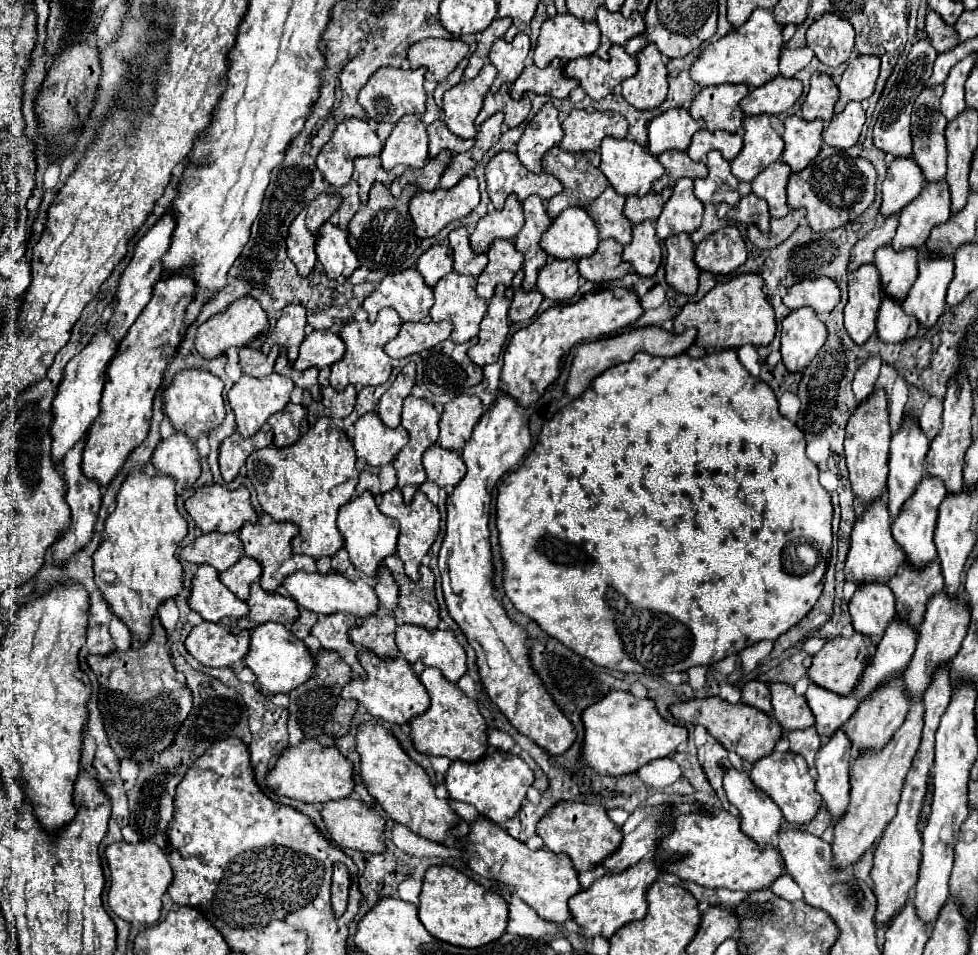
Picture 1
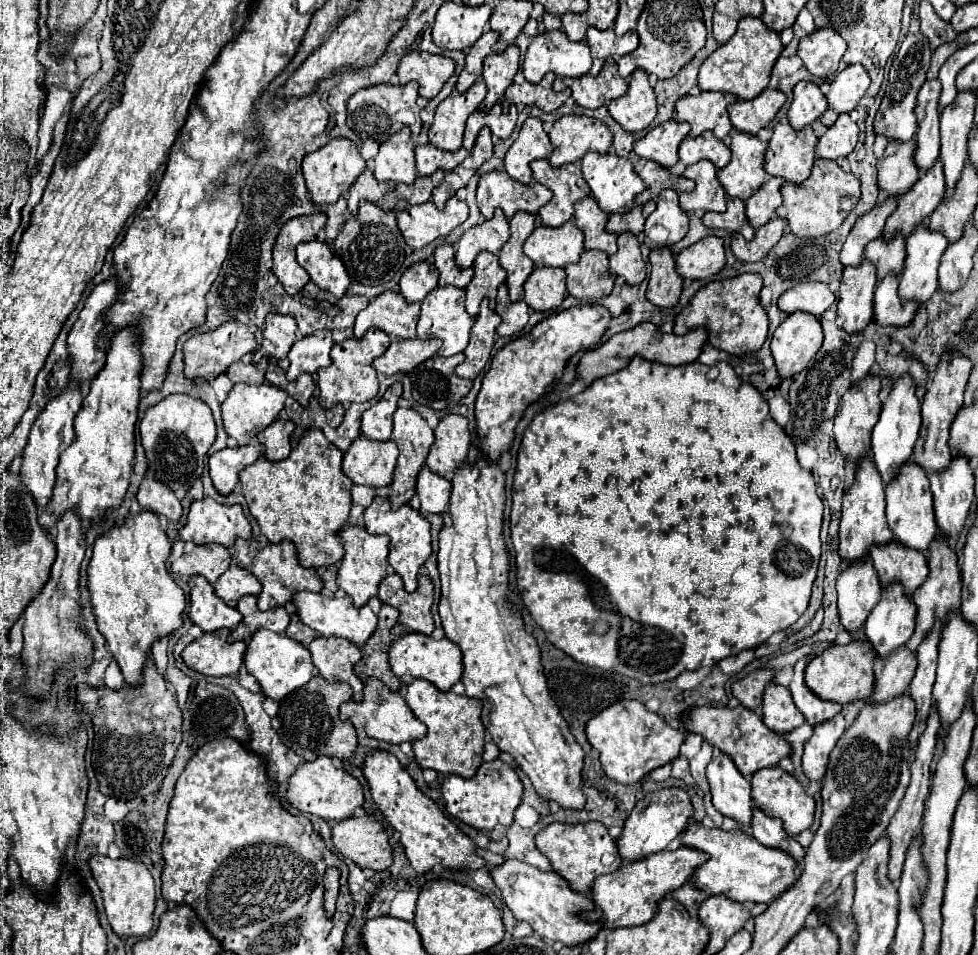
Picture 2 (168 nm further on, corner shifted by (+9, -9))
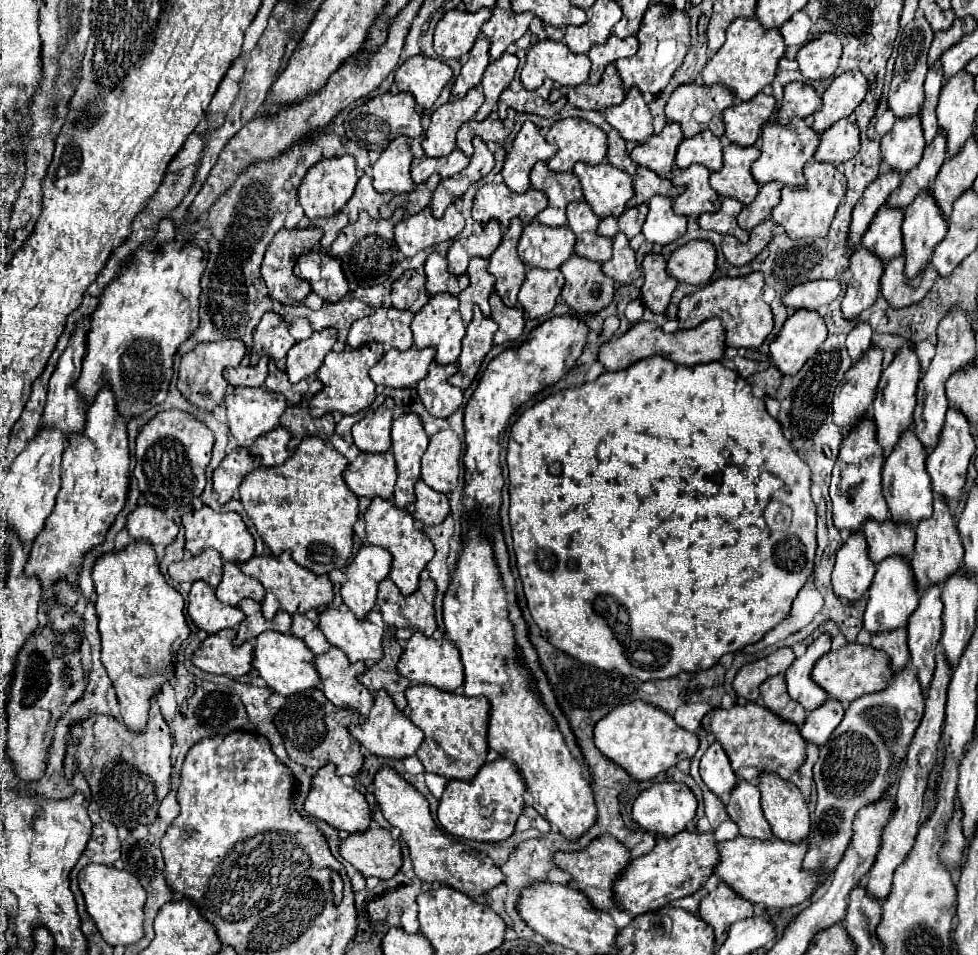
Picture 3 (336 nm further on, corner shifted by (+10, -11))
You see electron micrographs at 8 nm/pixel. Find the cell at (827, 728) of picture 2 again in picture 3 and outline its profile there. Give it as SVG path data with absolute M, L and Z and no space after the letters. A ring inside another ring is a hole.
M827 699L823 703L823 707L819 707L817 711L811 711L807 715L807 719L801 727L801 737L807 743L813 743L813 745L821 747L823 743L827 743L831 733L837 729L843 715L845 715L843 703L837 701L837 699Z

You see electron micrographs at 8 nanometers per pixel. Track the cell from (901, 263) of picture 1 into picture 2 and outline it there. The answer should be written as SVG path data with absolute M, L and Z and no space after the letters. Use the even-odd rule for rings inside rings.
M880 237L878 241L866 245L864 257L876 265L878 279L888 275L890 271L900 273L906 259L906 239L894 237L894 241L886 241L884 237Z

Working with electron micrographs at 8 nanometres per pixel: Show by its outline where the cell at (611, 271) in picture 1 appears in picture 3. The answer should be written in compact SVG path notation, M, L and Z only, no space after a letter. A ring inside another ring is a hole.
M571 255L571 259L561 265L561 273L565 275L561 297L579 315L597 313L613 301L615 281L601 271L599 261Z

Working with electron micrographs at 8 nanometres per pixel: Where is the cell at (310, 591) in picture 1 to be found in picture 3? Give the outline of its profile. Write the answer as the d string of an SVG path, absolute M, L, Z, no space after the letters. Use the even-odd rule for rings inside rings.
M325 609L317 613L317 627L325 635L325 639L333 645L345 651L345 655L355 663L355 661L365 661L373 663L381 657L381 643L383 643L383 631L385 623L379 611L369 611L369 615L359 621L351 611L341 611L341 609Z

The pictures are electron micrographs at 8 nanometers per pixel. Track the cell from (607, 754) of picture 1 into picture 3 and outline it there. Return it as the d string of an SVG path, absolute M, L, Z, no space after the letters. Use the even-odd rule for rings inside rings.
M643 701L615 707L609 715L597 721L595 727L597 749L615 765L623 767L635 781L649 781L683 759L691 759L699 747L695 733L689 733L673 721L667 713Z

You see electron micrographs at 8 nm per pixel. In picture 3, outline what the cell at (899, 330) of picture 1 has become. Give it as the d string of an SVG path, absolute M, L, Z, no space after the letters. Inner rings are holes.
M897 257L885 265L885 273L881 277L881 295L893 309L921 303L921 299L929 293L937 279L937 271L933 271L933 265L929 265L927 271L923 271L917 279L905 279L903 267L905 259Z

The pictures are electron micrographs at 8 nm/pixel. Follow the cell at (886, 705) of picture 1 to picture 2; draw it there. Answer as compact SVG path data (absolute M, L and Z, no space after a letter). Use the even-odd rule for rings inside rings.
M902 645L902 649L896 649L890 653L890 657L876 657L874 661L874 675L876 675L876 687L872 697L868 697L874 703L890 701L896 695L902 695L916 671L916 657L910 649Z

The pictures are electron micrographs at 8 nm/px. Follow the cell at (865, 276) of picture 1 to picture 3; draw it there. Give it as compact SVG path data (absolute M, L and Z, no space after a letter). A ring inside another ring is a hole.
M863 247L849 259L851 279L847 283L847 293L841 303L841 311L847 321L855 321L861 311L869 309L879 297L879 279L883 275L883 263L877 255L869 255Z

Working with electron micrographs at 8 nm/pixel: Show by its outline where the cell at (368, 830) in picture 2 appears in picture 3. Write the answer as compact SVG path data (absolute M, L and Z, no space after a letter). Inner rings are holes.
M383 827L351 833L341 841L339 853L365 877L391 879L401 867L401 845Z

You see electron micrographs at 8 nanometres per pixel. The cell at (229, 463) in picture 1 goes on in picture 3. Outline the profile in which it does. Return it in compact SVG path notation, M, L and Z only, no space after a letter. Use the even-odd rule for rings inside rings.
M233 449L213 471L213 491L219 497L219 503L227 503L239 489L243 477L255 469L255 457L249 449Z

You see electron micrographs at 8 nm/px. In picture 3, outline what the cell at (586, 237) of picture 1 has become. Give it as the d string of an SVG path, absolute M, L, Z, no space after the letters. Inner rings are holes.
M529 223L519 241L519 257L527 267L559 269L573 255L575 241L577 239L567 225L553 229Z

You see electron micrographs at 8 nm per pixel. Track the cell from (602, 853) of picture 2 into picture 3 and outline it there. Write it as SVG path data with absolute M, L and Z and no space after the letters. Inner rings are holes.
M601 835L601 837L593 839L581 851L555 851L555 855L553 855L555 865L573 877L573 887L579 889L581 893L585 893L587 899L593 903L593 907L605 909L605 911L615 907L611 887L613 887L613 881L617 879L617 875L627 867L629 859L631 859L629 849L623 843L617 843L617 839L613 839L611 835Z

